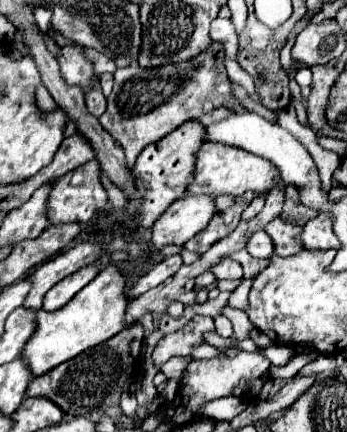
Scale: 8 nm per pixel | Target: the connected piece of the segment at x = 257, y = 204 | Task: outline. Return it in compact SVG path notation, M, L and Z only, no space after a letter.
M255 197L255 199L249 203L249 207L243 211L241 221L249 221L249 219L253 219L253 217L263 209L263 205L265 205L265 201L263 201L261 197Z

